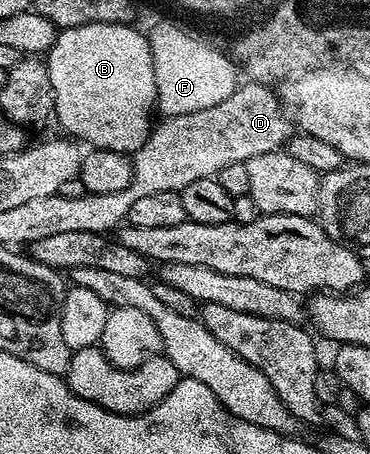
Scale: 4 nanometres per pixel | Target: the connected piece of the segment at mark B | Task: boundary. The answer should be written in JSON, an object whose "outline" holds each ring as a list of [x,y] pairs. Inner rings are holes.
{"outline":[[[106,22],[71,26],[58,33],[47,55],[55,122],[57,118],[66,135],[82,143],[90,142],[88,145],[98,150],[132,155],[149,139],[149,132],[155,125],[157,92],[152,52],[148,37],[144,33],[141,35],[135,27],[133,24],[124,26]]]}

